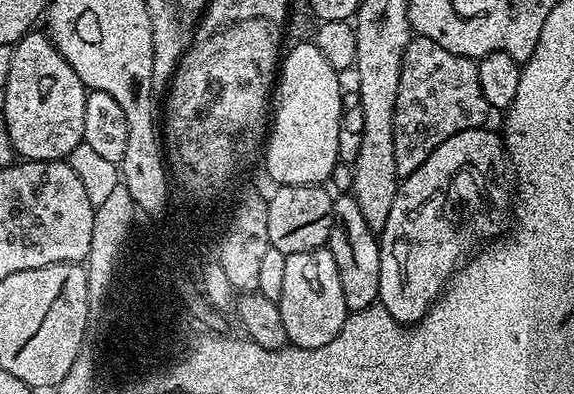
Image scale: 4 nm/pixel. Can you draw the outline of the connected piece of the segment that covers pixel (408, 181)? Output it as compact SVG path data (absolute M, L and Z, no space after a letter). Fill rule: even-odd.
M479 128L476 130L456 132L456 136L448 136L448 140L444 140L444 144L440 144L440 148L436 148L432 151L428 156L428 160L424 160L424 164L420 164L420 168L416 168L416 172L412 172L407 178L403 178L399 181L396 200L392 200L392 209L388 212L388 220L380 232L380 241L378 244L378 251L380 252L380 288L378 289L378 302L397 322L413 324L421 320L430 310L430 305L437 300L438 295L445 291L448 285L448 279L453 275L455 270L459 269L463 259L475 248L497 239L499 235L503 233L501 230L504 229L505 226L507 229L508 194L506 198L506 170L508 174L506 147L501 137L499 137L495 131L493 134L490 128Z

